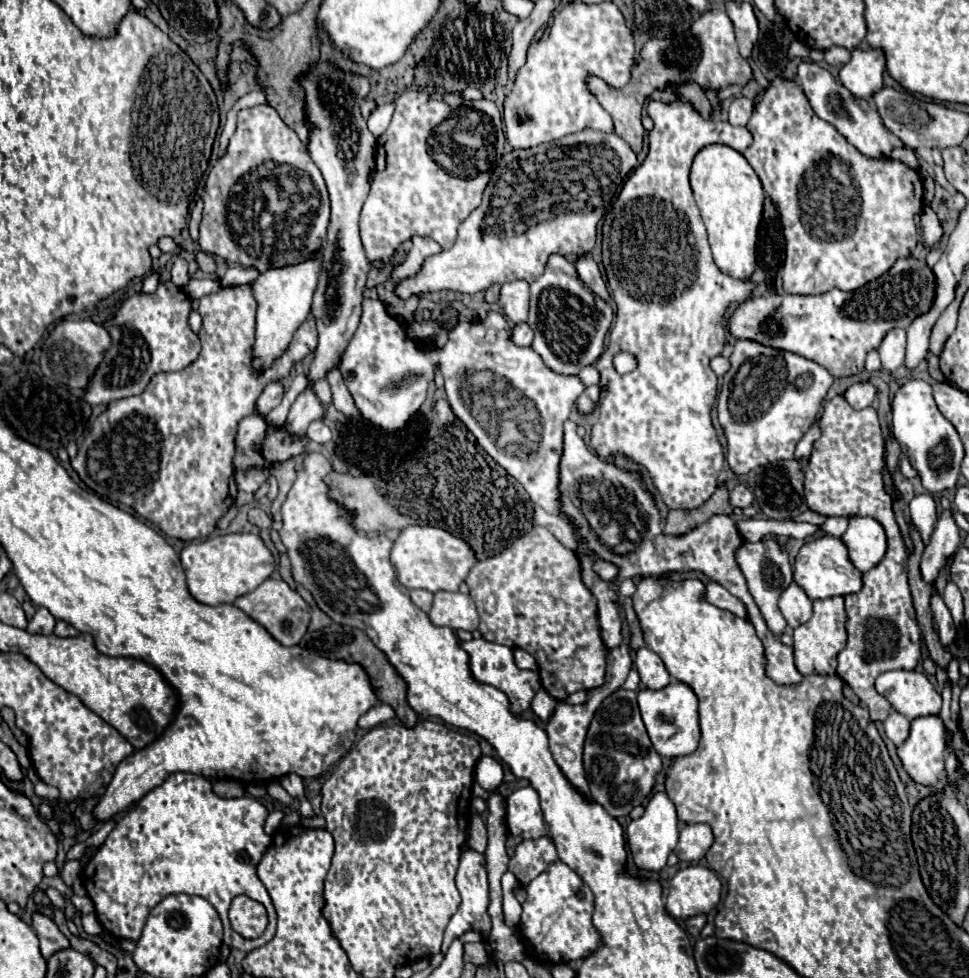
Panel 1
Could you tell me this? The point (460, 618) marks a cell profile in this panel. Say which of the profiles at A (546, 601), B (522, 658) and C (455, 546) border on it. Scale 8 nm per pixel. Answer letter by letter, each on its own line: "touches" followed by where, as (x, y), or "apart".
A: touches (476, 609)
B: apart
C: touches (446, 590)

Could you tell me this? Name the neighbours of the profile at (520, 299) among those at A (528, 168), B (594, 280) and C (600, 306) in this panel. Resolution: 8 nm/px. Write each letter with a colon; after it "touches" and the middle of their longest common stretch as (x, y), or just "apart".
A: touches (516, 280)
B: apart
C: touches (528, 302)

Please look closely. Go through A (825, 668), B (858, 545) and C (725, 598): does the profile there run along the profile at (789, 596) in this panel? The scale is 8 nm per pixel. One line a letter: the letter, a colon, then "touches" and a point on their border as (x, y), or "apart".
A: touches (808, 620)
B: apart
C: apart

